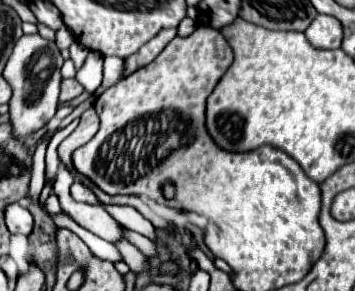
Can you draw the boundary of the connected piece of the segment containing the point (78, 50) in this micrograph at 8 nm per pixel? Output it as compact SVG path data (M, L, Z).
M75 41L69 48L70 58L74 62L76 70L79 70L88 53L90 50L86 47L84 47L82 44L78 43L78 41Z

